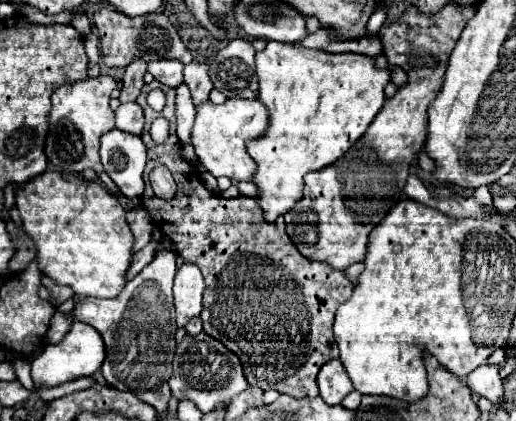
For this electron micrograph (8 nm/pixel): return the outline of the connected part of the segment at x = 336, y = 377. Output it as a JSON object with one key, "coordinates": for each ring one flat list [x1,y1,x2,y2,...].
{"coordinates":[[332,358,330,362,326,362,326,366,322,366,322,370,318,372,318,388,320,396,326,398,328,404,340,404,342,398,350,390,354,390,354,386,350,386,346,370,342,370,340,358]]}

